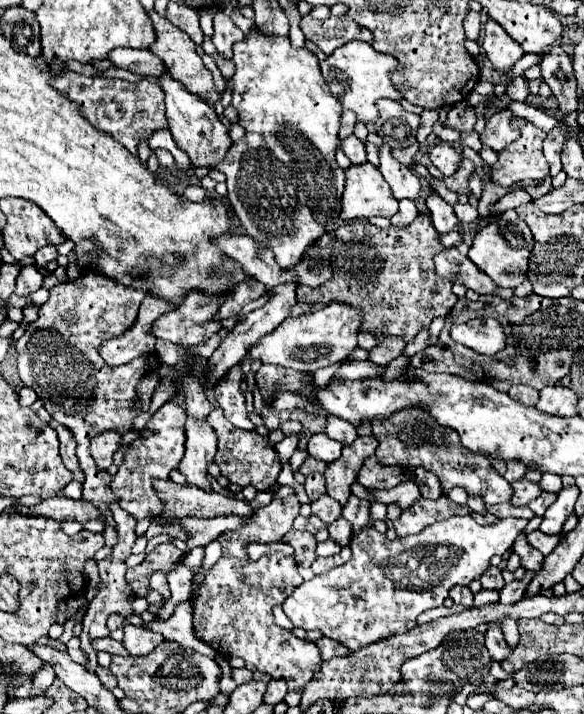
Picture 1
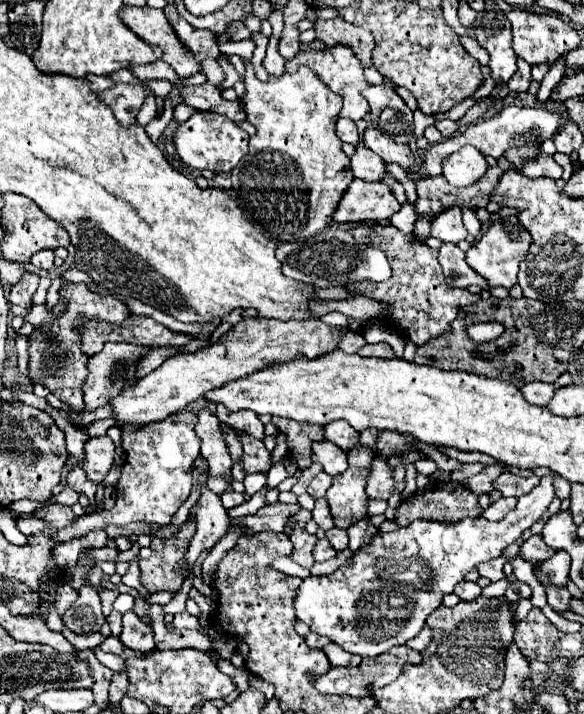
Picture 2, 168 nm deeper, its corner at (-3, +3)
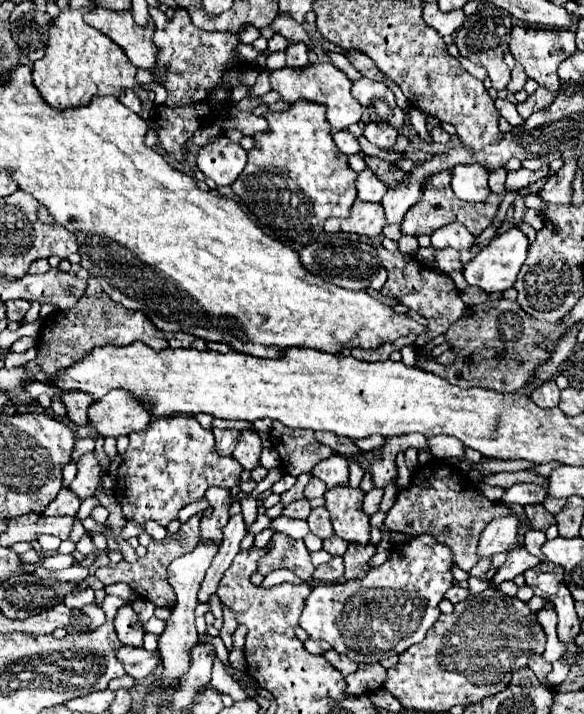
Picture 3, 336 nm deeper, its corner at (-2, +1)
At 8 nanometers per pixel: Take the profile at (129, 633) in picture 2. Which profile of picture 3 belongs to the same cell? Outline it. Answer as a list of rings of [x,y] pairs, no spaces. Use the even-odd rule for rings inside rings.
[[[129,604],[121,606],[115,616],[115,632],[125,646],[143,646],[143,626]]]

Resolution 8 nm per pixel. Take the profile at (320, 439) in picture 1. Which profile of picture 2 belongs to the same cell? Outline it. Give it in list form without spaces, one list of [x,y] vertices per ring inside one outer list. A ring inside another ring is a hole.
[[[322,440],[322,442],[312,442],[312,460],[320,462],[324,472],[328,474],[340,474],[348,468],[346,462],[346,452],[340,450],[336,444]]]

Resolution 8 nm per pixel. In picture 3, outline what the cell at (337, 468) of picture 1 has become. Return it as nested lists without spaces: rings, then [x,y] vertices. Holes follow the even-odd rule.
[[[337,486],[335,490],[327,490],[325,508],[331,514],[333,530],[339,538],[349,544],[369,544],[369,518],[363,514],[363,492],[359,488]]]

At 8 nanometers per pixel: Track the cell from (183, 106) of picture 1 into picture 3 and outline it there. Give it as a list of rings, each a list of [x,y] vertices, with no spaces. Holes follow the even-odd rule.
[[[225,136],[201,148],[197,168],[217,186],[231,186],[247,164],[247,152]]]

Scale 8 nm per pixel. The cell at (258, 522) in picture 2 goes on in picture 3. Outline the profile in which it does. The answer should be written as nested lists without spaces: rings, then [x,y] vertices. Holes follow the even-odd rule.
[[[301,498],[283,510],[283,514],[291,516],[291,518],[299,518],[299,520],[307,520],[309,512],[311,512],[311,504],[307,498]]]

